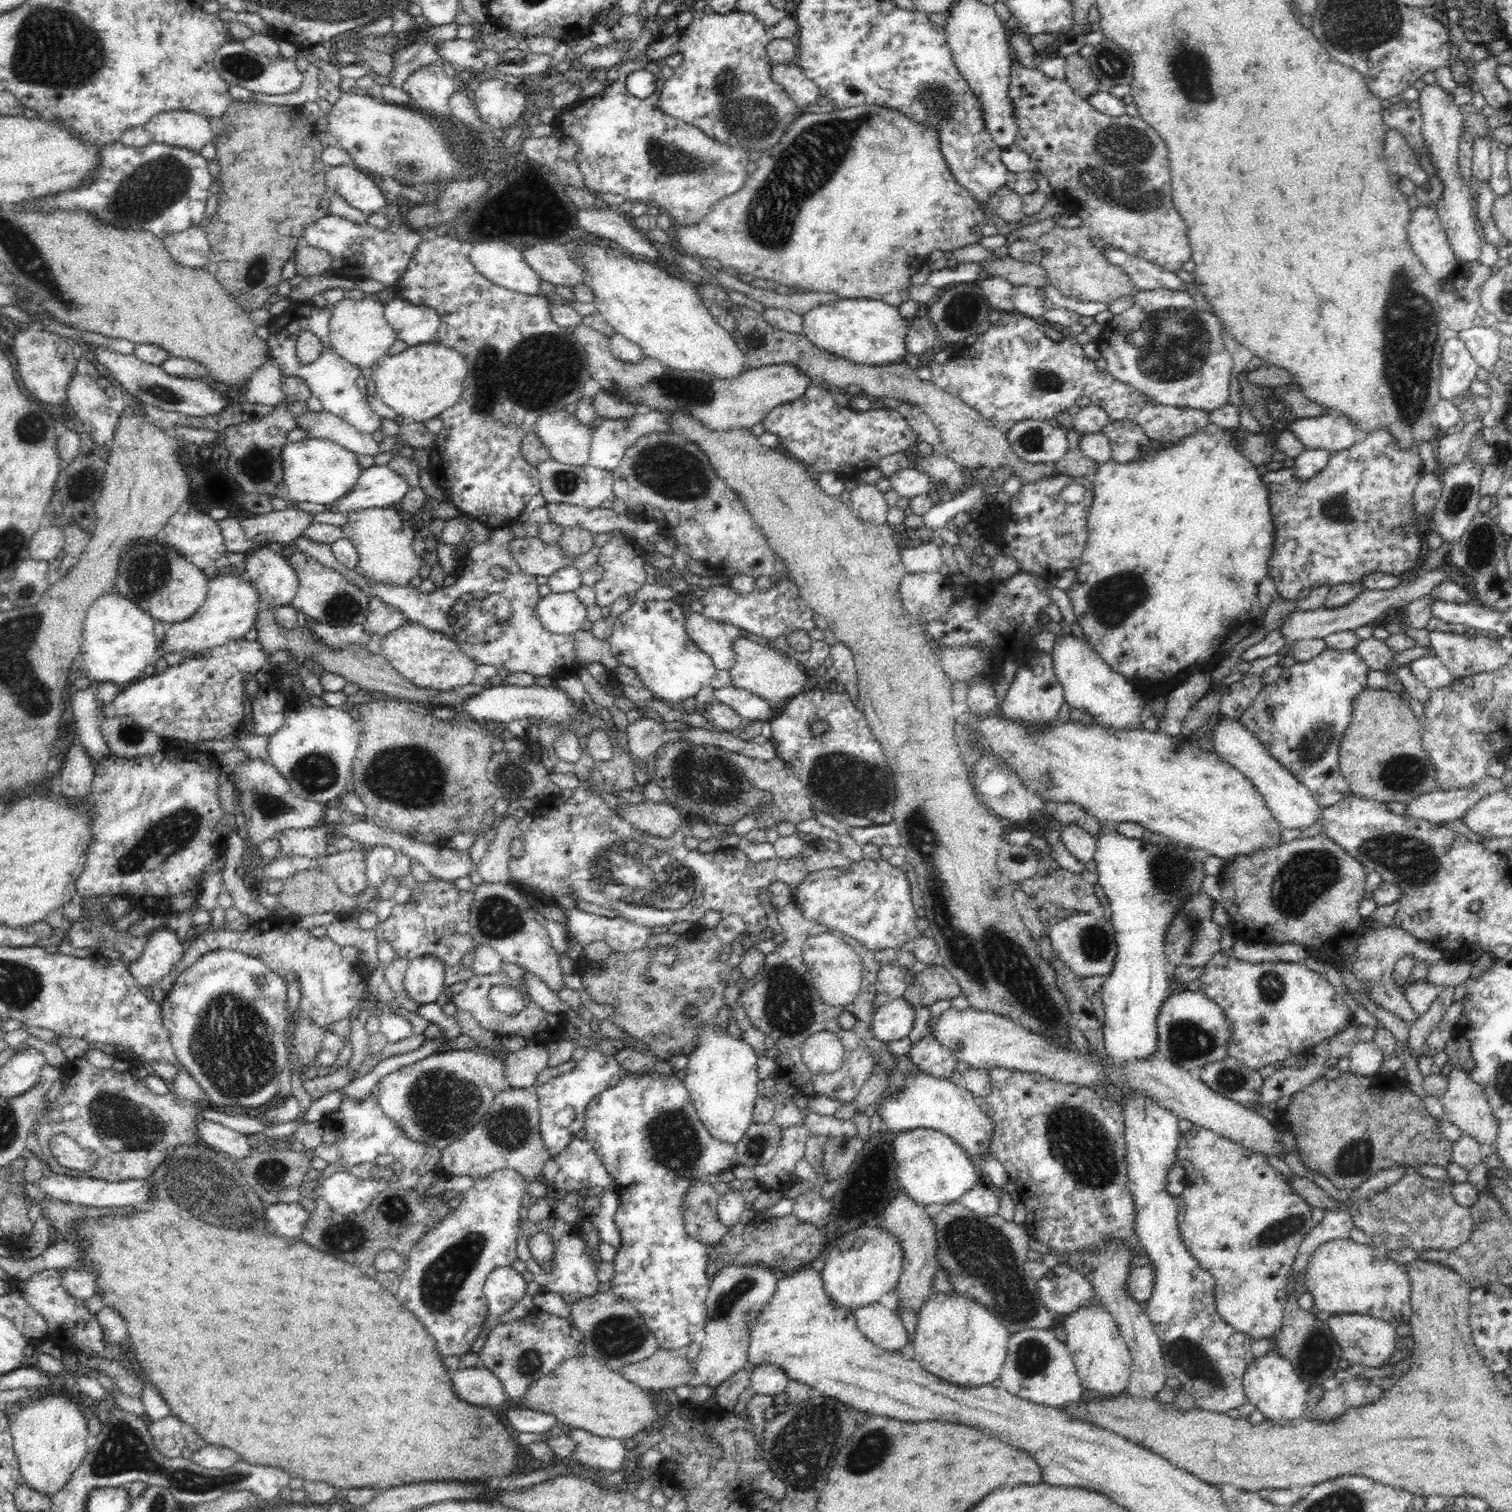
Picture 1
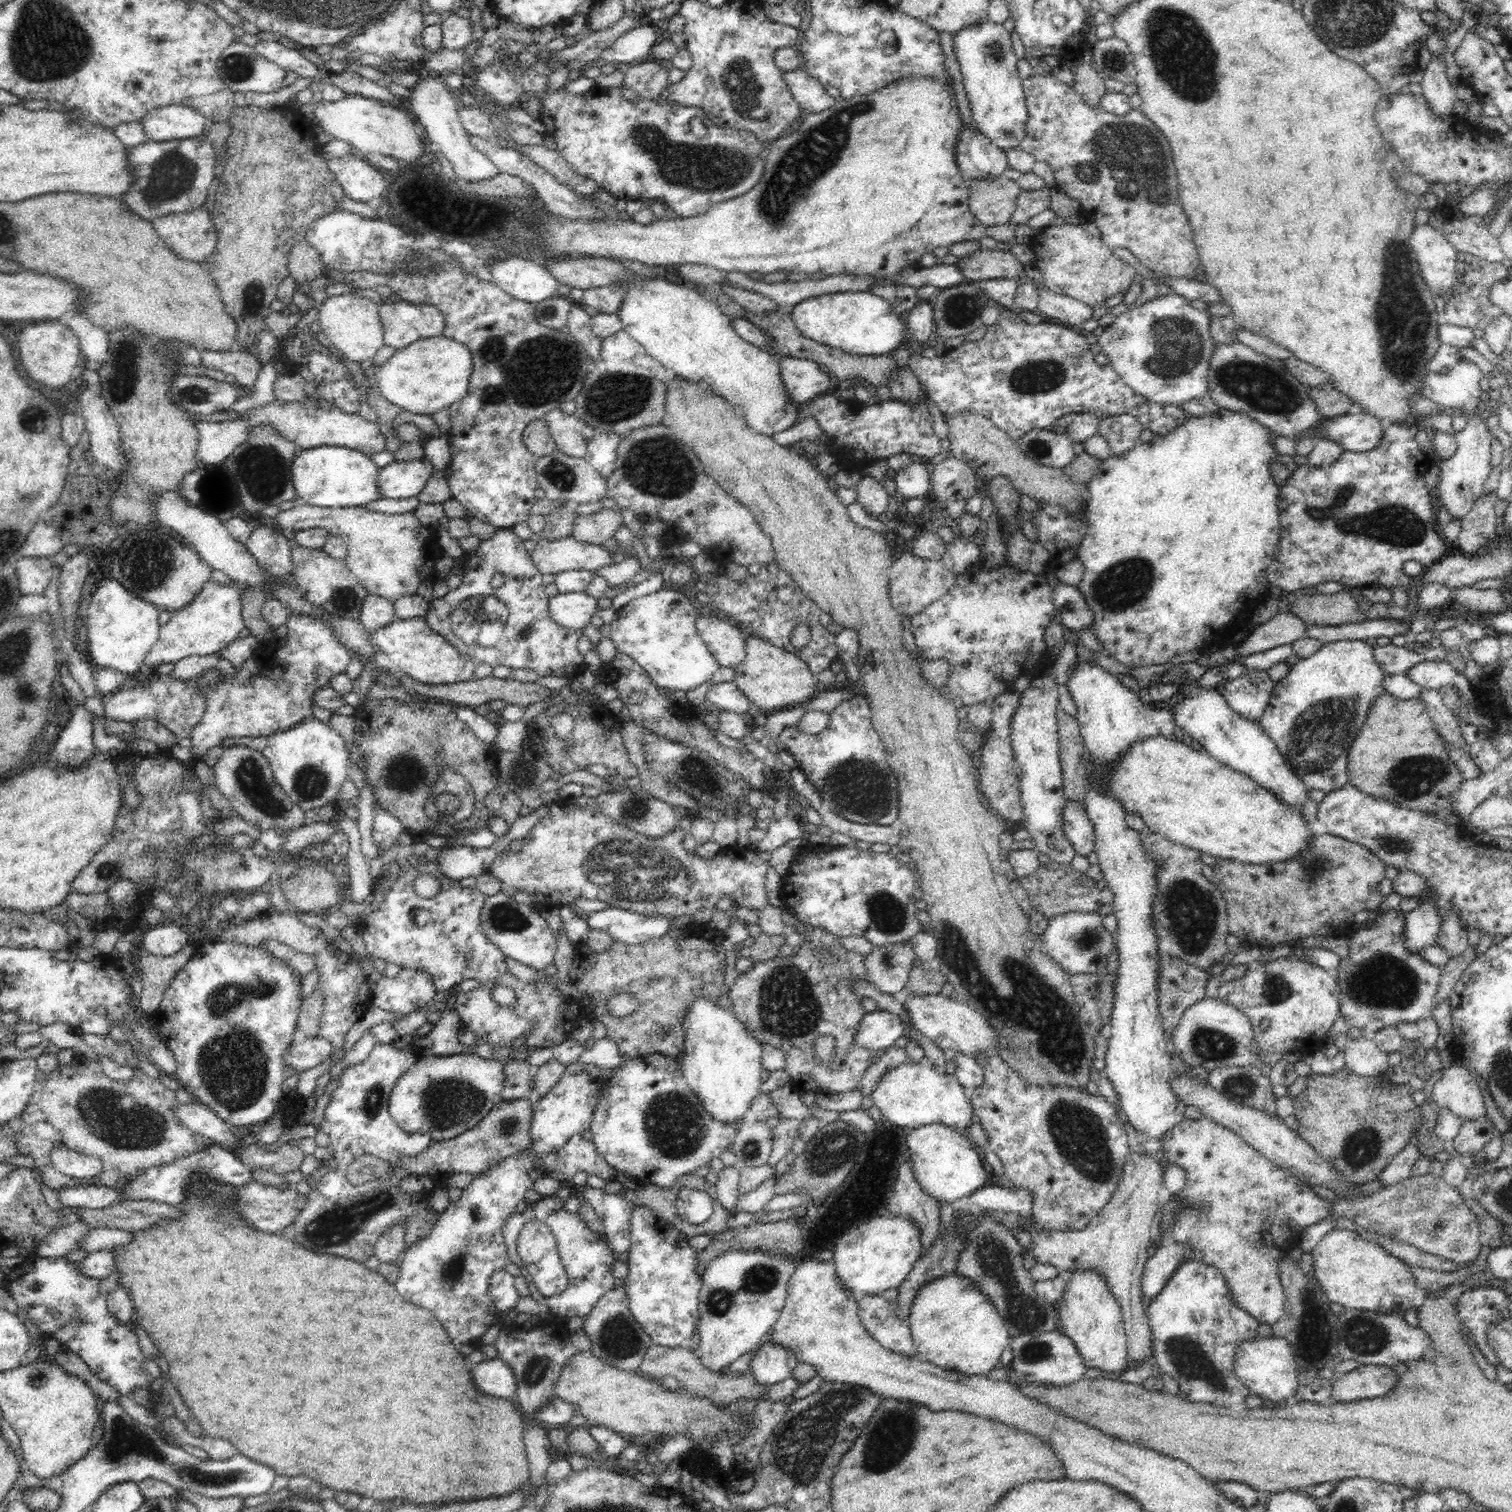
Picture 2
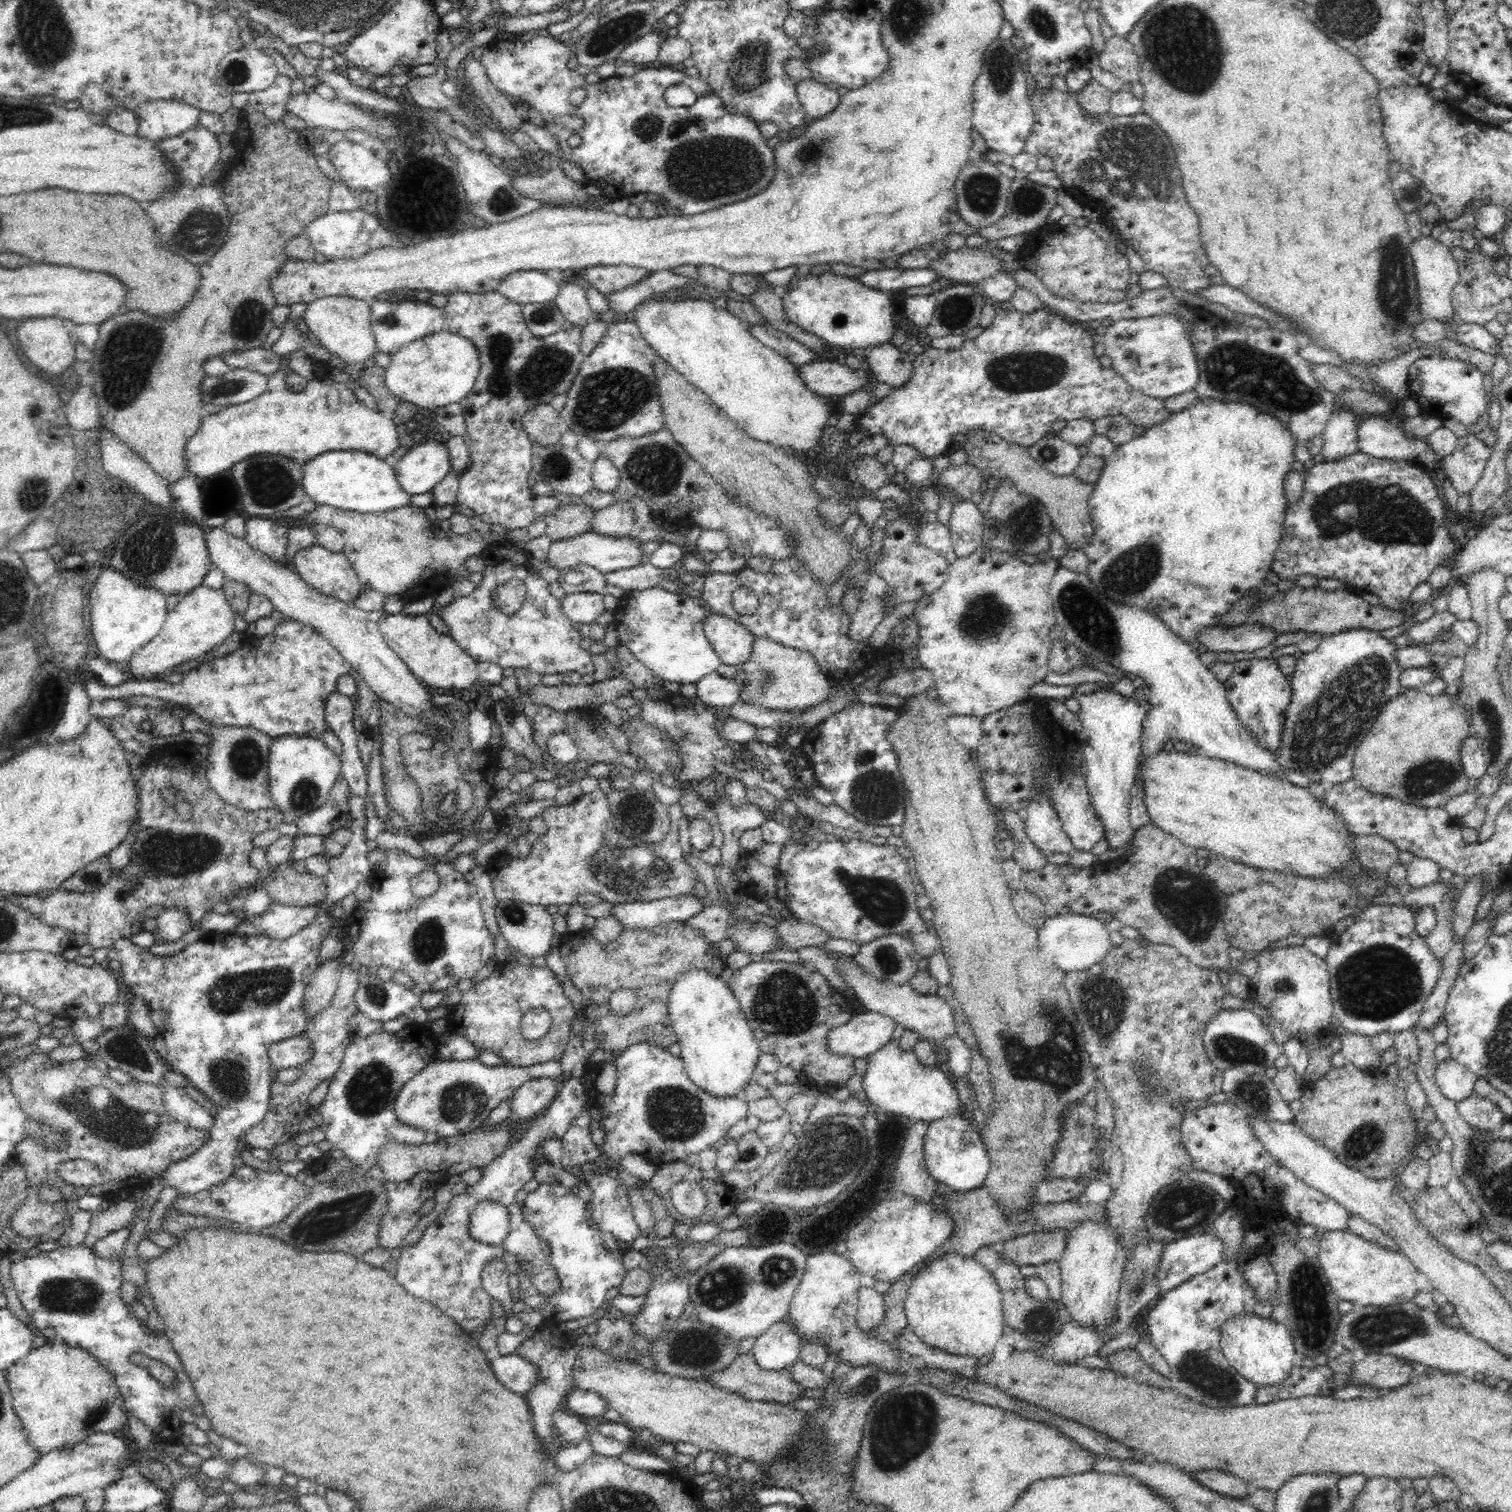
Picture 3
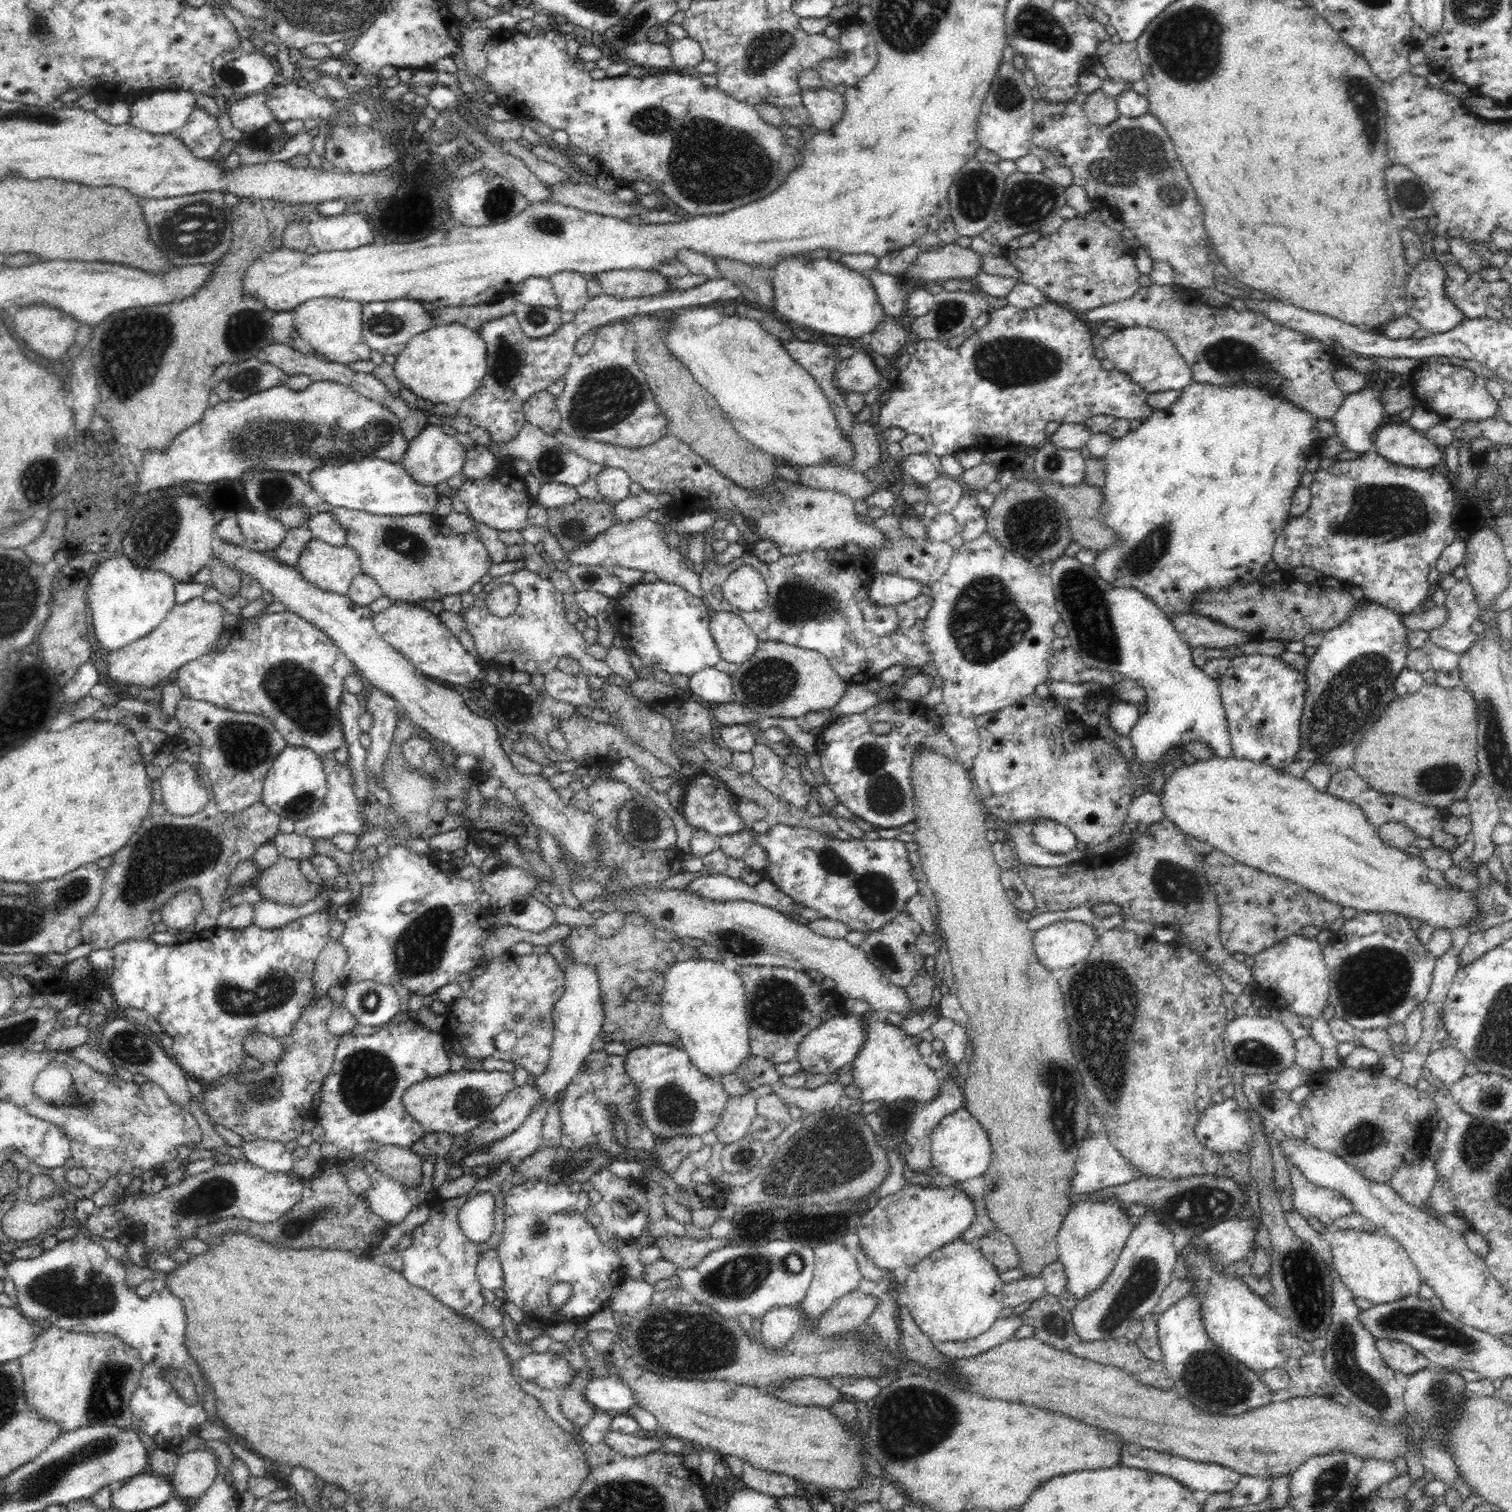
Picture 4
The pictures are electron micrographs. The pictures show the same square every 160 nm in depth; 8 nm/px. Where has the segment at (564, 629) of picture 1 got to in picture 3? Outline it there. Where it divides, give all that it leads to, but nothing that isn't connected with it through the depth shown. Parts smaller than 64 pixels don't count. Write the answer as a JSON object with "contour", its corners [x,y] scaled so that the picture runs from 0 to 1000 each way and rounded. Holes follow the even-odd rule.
{"contour":[[[382,392],[375,393],[371,396],[372,405],[378,411],[392,413],[401,403],[399,393]]]}

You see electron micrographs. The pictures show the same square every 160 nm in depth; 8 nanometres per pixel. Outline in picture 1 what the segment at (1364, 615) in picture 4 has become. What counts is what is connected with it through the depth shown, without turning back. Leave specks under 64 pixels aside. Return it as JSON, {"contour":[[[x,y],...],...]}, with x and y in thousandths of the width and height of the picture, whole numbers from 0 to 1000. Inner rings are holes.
{"contour":[[[878,429],[865,438],[857,438],[854,440],[848,441],[845,450],[841,453],[836,453],[829,466],[818,475],[823,481],[833,488],[841,501],[866,522],[874,536],[888,530],[892,525],[894,525],[892,517],[886,511],[886,496],[889,483],[894,476],[896,461],[905,455],[905,442],[896,430]]]}

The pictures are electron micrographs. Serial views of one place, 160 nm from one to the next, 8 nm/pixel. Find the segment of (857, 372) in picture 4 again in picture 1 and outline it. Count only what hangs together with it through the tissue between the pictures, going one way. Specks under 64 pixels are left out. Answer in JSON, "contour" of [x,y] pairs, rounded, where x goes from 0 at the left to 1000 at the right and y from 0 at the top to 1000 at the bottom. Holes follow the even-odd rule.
{"contour":[[[386,214],[381,216],[379,220],[380,226],[384,228],[386,234],[388,235],[388,241],[391,250],[397,254],[397,257],[403,261],[407,261],[409,263],[412,263],[414,266],[423,266],[427,270],[437,270],[440,271],[440,274],[452,273],[460,277],[462,280],[466,281],[466,284],[471,285],[483,285],[486,284],[497,283],[502,280],[513,269],[520,267],[530,262],[536,253],[537,250],[532,247],[527,242],[523,241],[508,241],[503,243],[497,243],[489,247],[483,251],[476,251],[471,249],[466,245],[450,245],[442,243],[438,239],[433,237],[427,236],[425,239],[416,241],[407,237],[403,229],[403,223],[397,221]]]}

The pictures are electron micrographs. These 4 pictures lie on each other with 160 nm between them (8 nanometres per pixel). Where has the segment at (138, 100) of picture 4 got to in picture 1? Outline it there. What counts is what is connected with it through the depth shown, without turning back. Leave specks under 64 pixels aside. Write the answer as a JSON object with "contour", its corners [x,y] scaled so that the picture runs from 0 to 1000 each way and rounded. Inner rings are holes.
{"contour":[[[111,73],[103,75],[96,84],[102,95],[132,101],[142,91],[138,79],[124,73]]]}

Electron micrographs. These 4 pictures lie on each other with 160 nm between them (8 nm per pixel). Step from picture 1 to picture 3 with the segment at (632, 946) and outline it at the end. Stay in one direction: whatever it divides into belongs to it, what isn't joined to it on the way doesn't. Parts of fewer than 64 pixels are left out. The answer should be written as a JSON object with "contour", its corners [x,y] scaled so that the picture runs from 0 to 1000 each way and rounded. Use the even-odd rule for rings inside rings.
{"contour":[[[452,592],[451,593],[442,593],[431,597],[418,597],[407,598],[405,601],[405,606],[411,612],[412,615],[419,615],[419,614],[433,614],[437,611],[443,610],[454,610],[458,606],[462,604],[466,601],[466,597],[459,592]]]}

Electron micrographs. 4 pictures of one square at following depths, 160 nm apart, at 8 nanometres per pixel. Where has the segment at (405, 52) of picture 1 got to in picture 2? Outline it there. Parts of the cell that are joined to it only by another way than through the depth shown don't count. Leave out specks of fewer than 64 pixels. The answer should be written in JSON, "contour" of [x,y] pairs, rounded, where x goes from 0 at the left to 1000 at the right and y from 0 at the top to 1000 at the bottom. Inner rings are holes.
{"contour":[[[298,10],[292,15],[292,32],[295,33],[304,33],[315,24],[317,17],[312,18],[311,13],[304,10]]]}

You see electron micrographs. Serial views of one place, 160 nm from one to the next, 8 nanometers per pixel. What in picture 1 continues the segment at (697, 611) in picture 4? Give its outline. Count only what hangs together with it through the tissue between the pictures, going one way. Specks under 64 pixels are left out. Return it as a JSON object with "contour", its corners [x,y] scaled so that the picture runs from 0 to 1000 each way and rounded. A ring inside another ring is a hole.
{"contour":[[[427,396],[426,397],[418,398],[415,404],[407,409],[405,419],[403,420],[403,427],[405,434],[415,442],[421,444],[421,448],[435,463],[439,465],[452,464],[454,462],[459,461],[463,455],[470,453],[474,442],[472,437],[460,425],[456,423],[453,416],[454,407],[446,397],[435,397]]]}

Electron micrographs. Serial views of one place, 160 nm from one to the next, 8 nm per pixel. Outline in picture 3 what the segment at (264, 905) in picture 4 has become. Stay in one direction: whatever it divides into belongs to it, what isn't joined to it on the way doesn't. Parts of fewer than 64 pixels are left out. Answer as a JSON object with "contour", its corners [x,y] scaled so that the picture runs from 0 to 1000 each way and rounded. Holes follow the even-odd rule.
{"contour":[[[180,597],[173,605],[164,605],[162,608],[175,618],[188,622],[198,615],[207,611],[211,604],[211,599],[190,599]]]}

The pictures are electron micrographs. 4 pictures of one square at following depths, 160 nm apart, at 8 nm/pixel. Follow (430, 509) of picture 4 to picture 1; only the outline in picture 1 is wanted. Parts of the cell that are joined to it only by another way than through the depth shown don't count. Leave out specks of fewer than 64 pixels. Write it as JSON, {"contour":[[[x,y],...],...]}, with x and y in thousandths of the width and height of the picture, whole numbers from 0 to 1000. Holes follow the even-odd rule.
{"contour":[[[205,289],[189,293],[186,298],[187,320],[192,329],[196,333],[220,333],[235,322],[239,311],[236,302],[235,300],[212,290]]]}

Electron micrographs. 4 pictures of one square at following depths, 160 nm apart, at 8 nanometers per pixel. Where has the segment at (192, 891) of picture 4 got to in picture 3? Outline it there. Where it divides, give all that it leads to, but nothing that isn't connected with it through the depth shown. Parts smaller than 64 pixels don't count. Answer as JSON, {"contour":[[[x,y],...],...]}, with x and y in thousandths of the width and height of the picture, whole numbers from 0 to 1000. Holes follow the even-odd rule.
{"contour":[[[118,599],[106,601],[106,604],[103,607],[104,614],[103,620],[105,623],[116,623],[122,617],[126,616],[129,612],[125,608],[124,604]]]}

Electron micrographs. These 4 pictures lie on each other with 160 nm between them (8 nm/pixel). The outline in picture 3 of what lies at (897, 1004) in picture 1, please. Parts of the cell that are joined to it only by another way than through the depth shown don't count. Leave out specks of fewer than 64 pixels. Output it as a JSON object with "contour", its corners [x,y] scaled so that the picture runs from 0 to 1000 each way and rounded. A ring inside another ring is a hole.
{"contour":[[[565,669],[561,676],[548,683],[548,694],[552,698],[574,699],[590,688],[593,677],[590,673],[581,669]]]}

